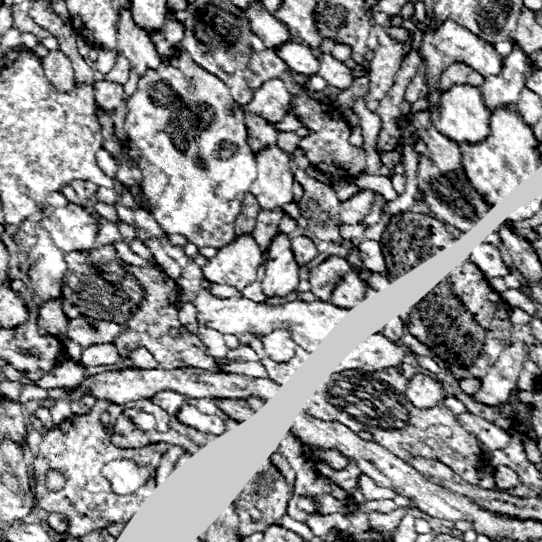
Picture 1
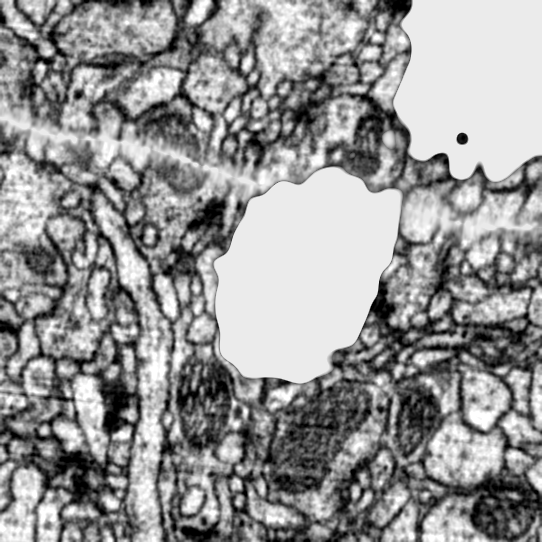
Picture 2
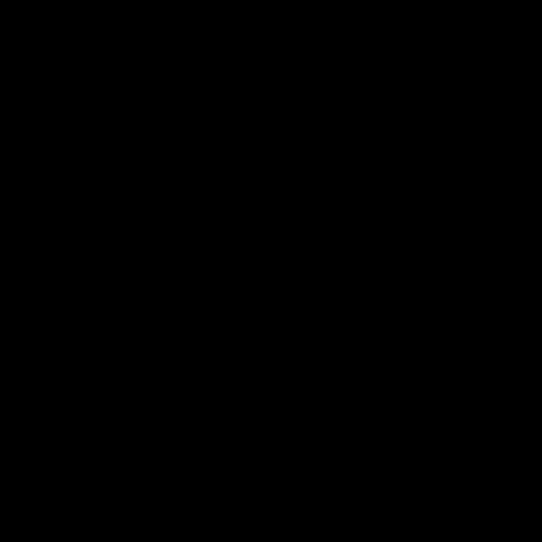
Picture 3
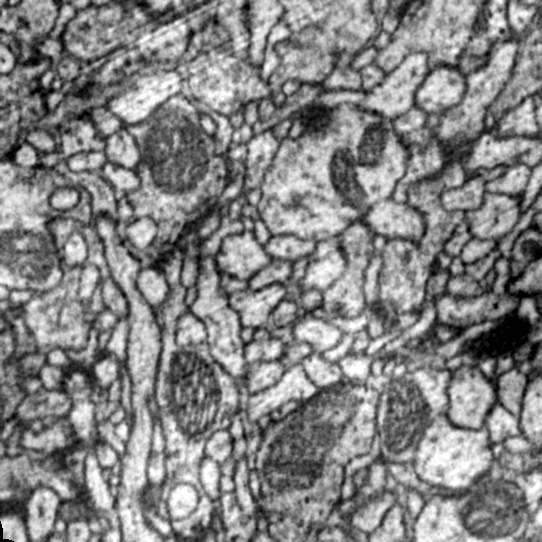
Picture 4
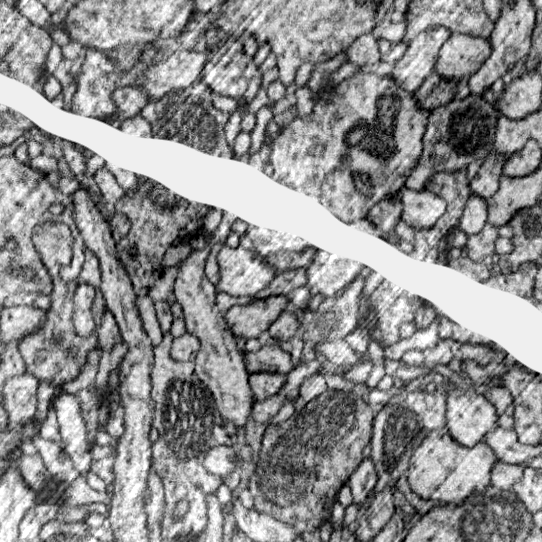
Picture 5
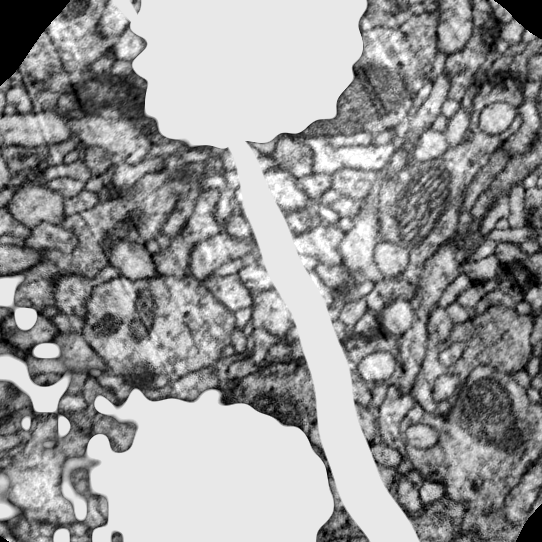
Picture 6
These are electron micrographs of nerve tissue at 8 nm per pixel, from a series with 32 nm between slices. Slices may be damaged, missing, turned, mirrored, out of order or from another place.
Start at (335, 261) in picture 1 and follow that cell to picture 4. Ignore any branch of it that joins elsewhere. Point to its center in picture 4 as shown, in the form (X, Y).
(255, 351)

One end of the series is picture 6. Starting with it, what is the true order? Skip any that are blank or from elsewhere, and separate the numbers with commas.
6, 4, 2, 5, 1

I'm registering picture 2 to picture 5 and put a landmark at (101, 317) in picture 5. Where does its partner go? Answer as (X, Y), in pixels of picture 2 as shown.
(118, 301)

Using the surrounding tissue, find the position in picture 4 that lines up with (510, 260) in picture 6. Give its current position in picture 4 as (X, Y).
(91, 390)

